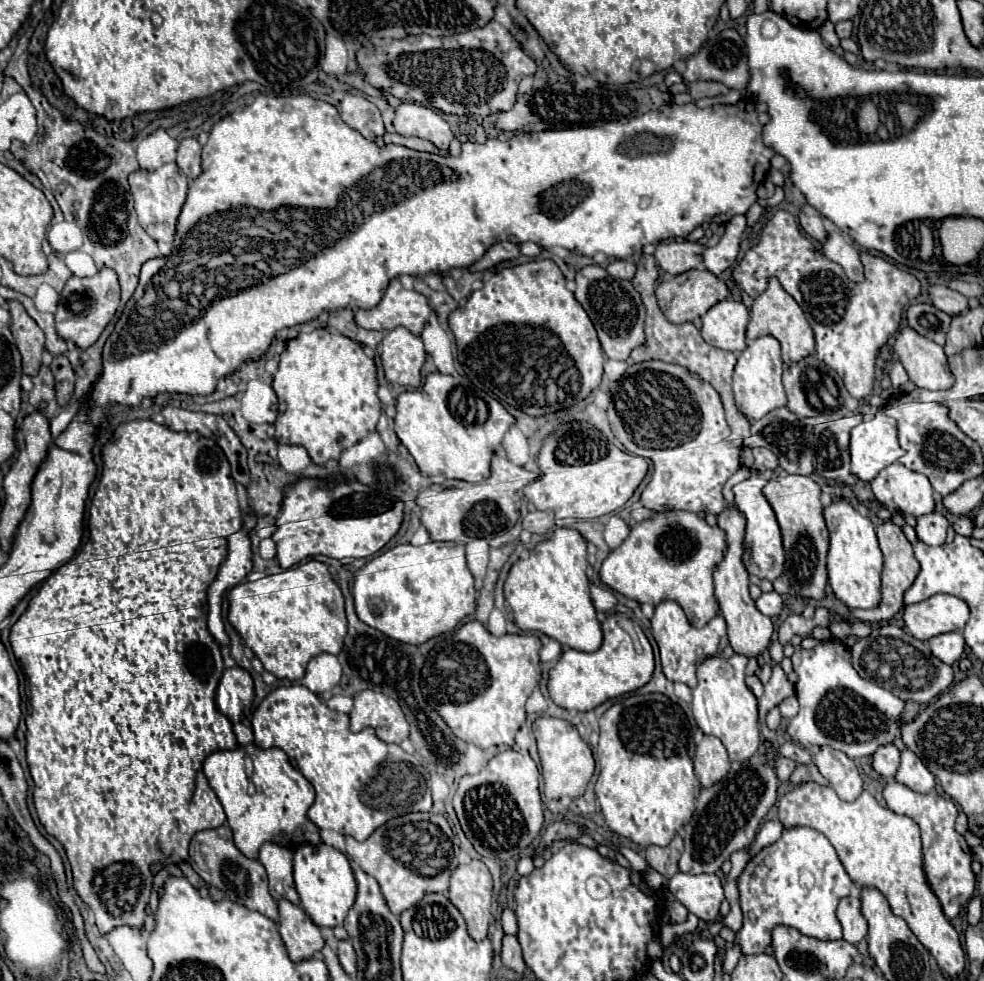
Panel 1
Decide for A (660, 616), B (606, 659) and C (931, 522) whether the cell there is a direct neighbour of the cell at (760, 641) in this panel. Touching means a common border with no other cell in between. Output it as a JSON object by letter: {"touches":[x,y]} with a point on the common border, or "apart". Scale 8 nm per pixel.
{"A":{"touches":[725,623]},"B":"apart","C":"apart"}

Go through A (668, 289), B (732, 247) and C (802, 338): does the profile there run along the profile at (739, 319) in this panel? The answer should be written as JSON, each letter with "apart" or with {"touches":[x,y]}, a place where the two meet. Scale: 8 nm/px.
{"A":{"touches":[713,305]},"B":"apart","C":{"touches":[747,325]}}

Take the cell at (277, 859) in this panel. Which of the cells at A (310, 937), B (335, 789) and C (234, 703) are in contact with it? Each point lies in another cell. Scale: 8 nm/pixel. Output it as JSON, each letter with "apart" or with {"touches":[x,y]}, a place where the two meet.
{"A":{"touches":[289,901]},"B":"apart","C":"apart"}

